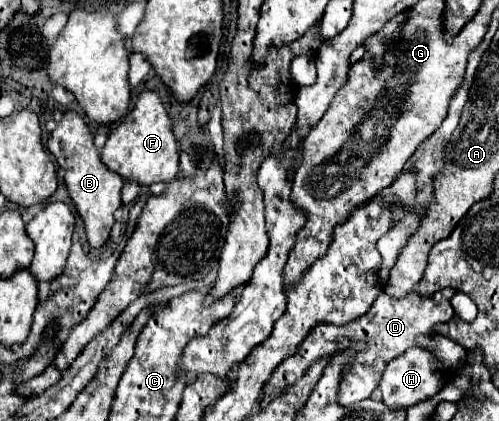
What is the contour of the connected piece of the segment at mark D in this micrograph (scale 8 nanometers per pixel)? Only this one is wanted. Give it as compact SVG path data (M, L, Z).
M439 289L435 295L417 295L417 291L407 293L405 297L391 297L387 293L381 293L373 305L369 307L369 311L365 315L361 315L359 319L345 323L345 325L333 325L333 323L317 323L307 337L303 339L303 343L297 347L295 355L291 355L291 359L285 359L275 375L269 379L269 383L265 385L265 393L269 397L279 395L279 391L287 389L289 385L295 383L295 379L299 379L303 375L303 371L317 361L323 355L335 355L341 353L343 349L351 349L355 351L355 359L351 363L351 367L347 367L347 371L343 373L343 381L341 381L341 391L339 391L339 403L341 405L353 405L359 403L367 397L371 397L373 389L379 385L383 371L387 367L387 363L399 355L403 355L409 347L417 347L415 339L419 335L435 335L435 325L439 323L447 323L455 317L455 311L451 307L451 297L455 295L453 289Z

